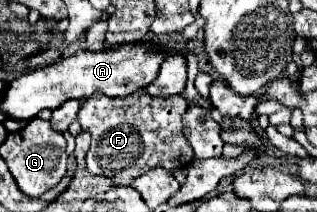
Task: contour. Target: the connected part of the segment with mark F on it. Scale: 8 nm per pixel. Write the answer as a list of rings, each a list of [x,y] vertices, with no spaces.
[[[136,91],[120,99],[106,95],[88,97],[78,113],[82,131],[92,135],[92,145],[86,155],[88,171],[110,177],[116,187],[126,187],[132,179],[154,167],[174,171],[188,165],[194,159],[194,151],[182,133],[182,115],[186,109],[188,103],[182,95],[156,99],[146,91]]]

